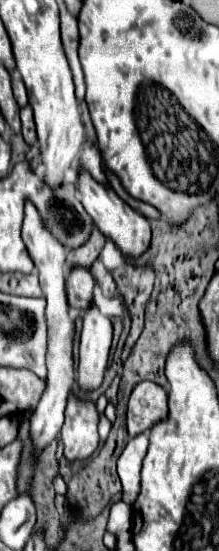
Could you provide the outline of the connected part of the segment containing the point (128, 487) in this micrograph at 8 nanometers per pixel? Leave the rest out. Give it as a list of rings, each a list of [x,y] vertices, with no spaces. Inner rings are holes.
[[[144,432],[128,442],[118,460],[118,476],[122,480],[122,502],[126,504],[134,504],[140,492],[140,470],[146,450],[148,450],[148,434]]]

